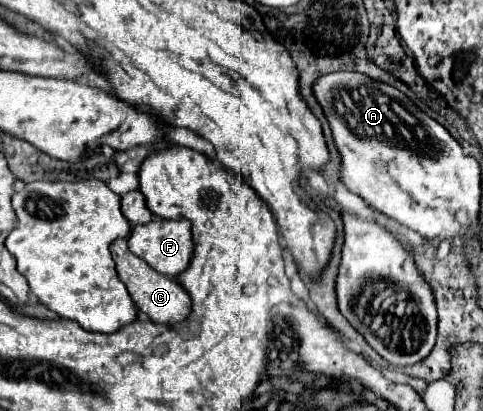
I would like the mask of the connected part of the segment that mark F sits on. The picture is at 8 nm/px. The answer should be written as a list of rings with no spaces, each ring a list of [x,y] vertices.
[[[160,219],[160,221],[150,221],[146,225],[136,225],[134,231],[130,233],[128,247],[134,255],[144,259],[152,269],[166,277],[176,277],[180,271],[184,271],[192,259],[192,231],[190,231],[190,221],[188,219]]]

